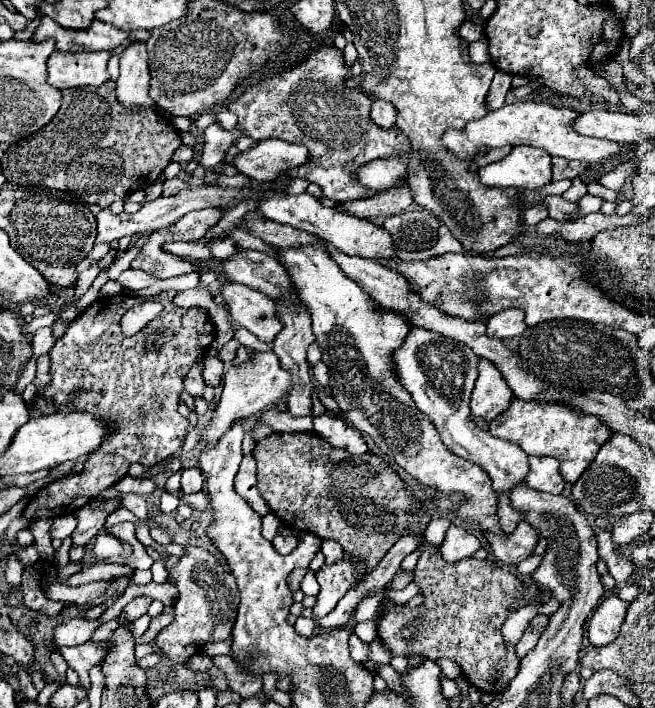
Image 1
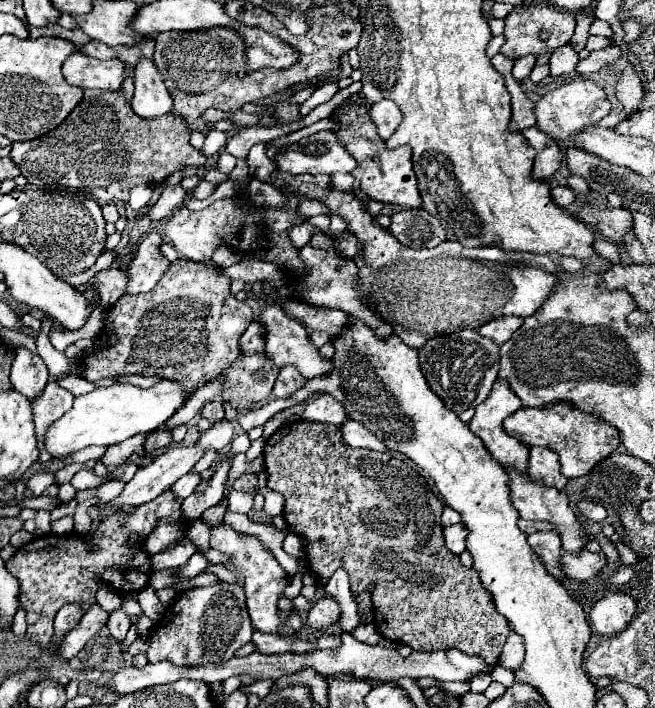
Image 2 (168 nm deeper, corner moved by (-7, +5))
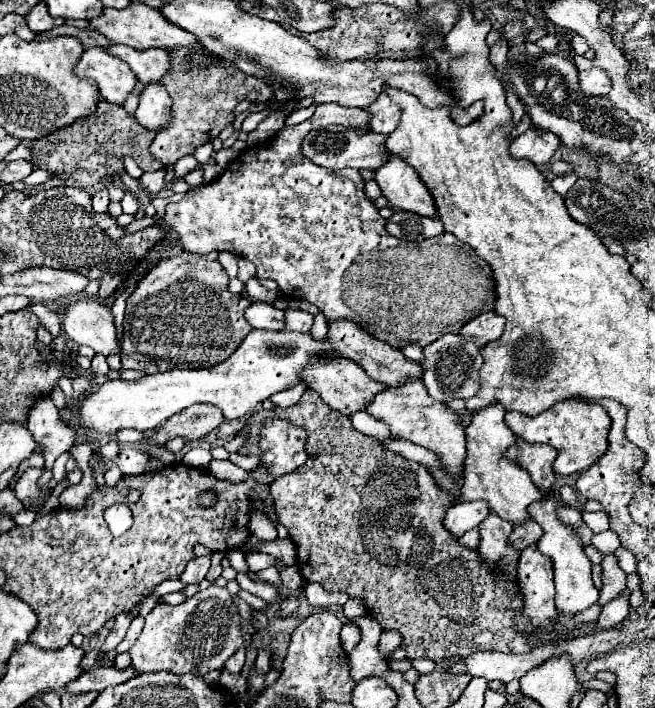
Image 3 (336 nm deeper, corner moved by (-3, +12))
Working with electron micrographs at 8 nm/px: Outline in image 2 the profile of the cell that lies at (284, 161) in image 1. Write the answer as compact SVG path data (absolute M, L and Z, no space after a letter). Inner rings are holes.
M318 131L276 153L276 167L278 171L288 171L292 175L318 175L336 171L350 173L356 167L356 161L338 143L332 131Z

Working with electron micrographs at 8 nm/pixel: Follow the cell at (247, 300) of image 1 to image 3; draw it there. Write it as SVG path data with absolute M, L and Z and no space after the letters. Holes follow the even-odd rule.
M336 358L336 360L312 360L310 366L306 366L304 374L302 374L304 382L308 384L308 388L316 390L320 394L320 398L336 412L344 414L344 416L352 416L354 412L366 410L366 406L374 400L374 396L378 392L384 392L384 384L372 380L366 372L362 372L362 368L358 364L354 364L352 360L346 358Z

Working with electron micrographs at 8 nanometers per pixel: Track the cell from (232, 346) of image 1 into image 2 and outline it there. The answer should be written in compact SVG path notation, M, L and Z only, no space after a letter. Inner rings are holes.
M252 321L246 329L246 333L240 337L240 349L242 349L242 355L254 355L256 351L264 351L262 331L256 321Z

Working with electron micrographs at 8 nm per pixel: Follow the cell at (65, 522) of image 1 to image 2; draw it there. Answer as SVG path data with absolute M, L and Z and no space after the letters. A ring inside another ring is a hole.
M62 517L62 519L52 523L52 533L54 535L68 535L68 533L72 533L72 527L74 527L74 519L72 517Z

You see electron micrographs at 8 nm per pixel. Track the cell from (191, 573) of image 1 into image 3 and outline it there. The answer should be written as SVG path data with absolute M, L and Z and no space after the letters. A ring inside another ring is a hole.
M210 586L200 590L196 596L186 598L186 602L178 606L158 602L146 616L146 624L128 654L136 674L164 670L172 674L192 672L204 676L210 670L220 670L240 646L244 646L244 640L240 634L240 616L232 596L226 588Z

